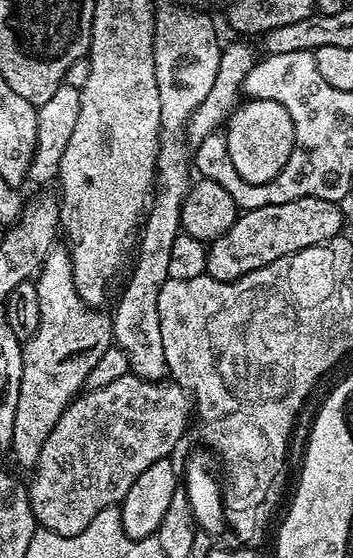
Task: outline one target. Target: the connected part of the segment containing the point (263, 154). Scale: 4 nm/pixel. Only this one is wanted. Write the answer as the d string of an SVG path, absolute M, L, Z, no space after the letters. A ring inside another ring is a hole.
M250 98L243 106L238 106L230 114L224 129L228 156L248 184L268 184L280 176L284 164L288 164L288 156L292 156L292 148L296 140L296 132L292 124L292 116L276 100L260 100Z

